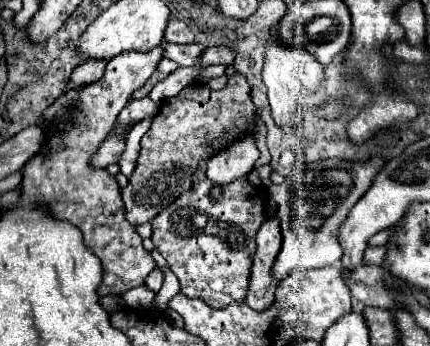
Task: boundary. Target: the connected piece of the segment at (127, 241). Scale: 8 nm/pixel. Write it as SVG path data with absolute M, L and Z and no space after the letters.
M161 46L147 54L125 52L107 64L101 80L87 84L85 88L65 90L45 110L45 116L41 116L45 126L45 144L41 144L39 152L21 170L23 192L19 192L19 204L35 206L41 202L55 216L77 224L85 236L85 244L101 258L105 278L97 290L99 296L119 296L135 286L141 286L145 284L147 274L155 268L155 260L143 248L135 226L125 220L121 188L115 176L111 176L105 168L93 168L89 160L101 146L101 140L109 136L109 128L117 122L121 108L129 102L131 94L149 80L161 58Z

